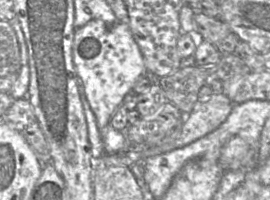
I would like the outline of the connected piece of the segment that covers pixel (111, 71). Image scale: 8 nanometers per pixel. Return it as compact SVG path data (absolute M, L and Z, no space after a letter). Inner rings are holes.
M94 19L75 29L72 55L79 82L102 131L138 78L147 71L141 51L127 25L118 21L109 25Z

